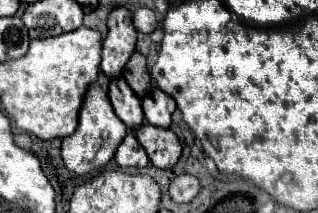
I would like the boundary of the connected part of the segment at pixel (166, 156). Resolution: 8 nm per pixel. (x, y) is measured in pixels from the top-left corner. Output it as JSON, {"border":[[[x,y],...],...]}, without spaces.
{"border":[[[143,123],[143,127],[139,127],[133,133],[147,151],[151,165],[155,165],[157,169],[171,169],[179,161],[183,149],[181,149],[181,141],[173,131]]]}

